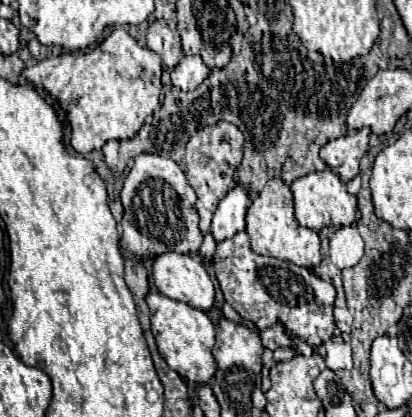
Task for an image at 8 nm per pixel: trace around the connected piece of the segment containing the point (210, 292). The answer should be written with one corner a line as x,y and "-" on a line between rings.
167,252
167,254
161,254
153,260
153,280
155,280
155,286
157,290
171,298
171,300
177,300
177,302
185,302
189,304
191,308
197,308
197,310
211,310
211,306
215,304
215,288
213,288
213,282
207,274
207,270
203,268
203,264
195,262
191,256
187,254
177,254
177,252

